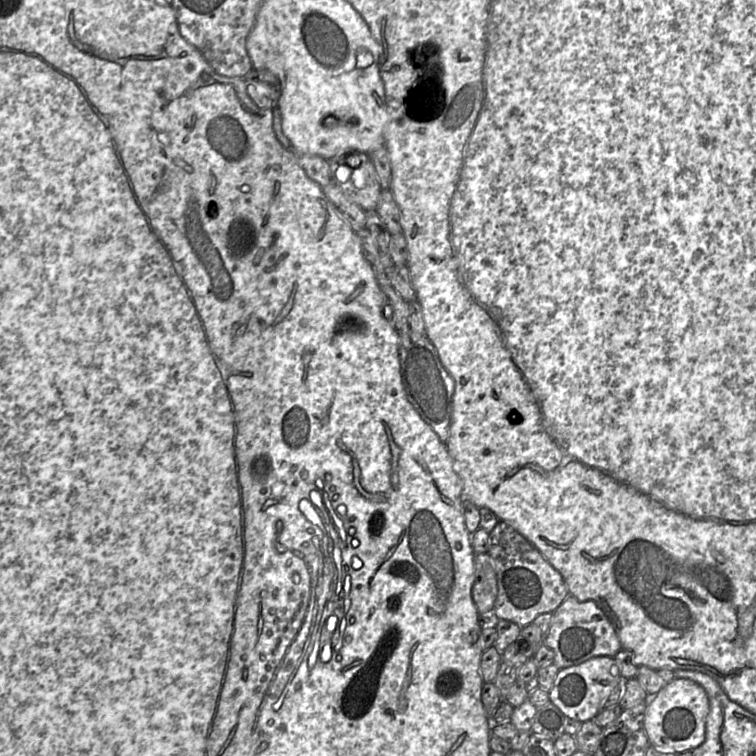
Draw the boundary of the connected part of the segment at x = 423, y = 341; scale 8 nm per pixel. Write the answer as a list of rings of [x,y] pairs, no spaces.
[[[399,333],[399,359],[403,389],[408,401],[448,449],[452,425],[452,378],[435,346],[427,337],[413,338],[411,333]]]

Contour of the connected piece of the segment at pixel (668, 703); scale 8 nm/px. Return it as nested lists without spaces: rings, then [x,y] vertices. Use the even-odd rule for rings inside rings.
[[[672,679],[649,699],[644,716],[644,729],[649,746],[661,752],[676,754],[692,751],[705,739],[708,712],[708,696],[701,685],[690,679]]]

